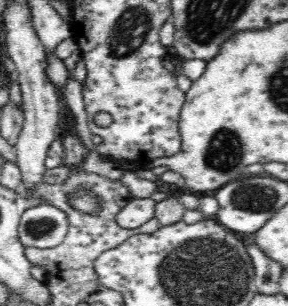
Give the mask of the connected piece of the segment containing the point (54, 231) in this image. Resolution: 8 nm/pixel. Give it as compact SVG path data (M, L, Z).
M39 203L21 215L18 238L28 250L47 251L63 243L68 227L64 211L51 204Z

